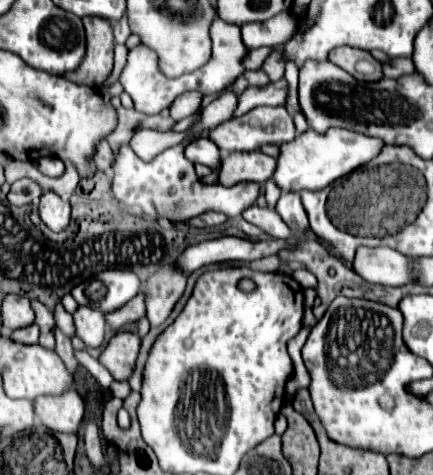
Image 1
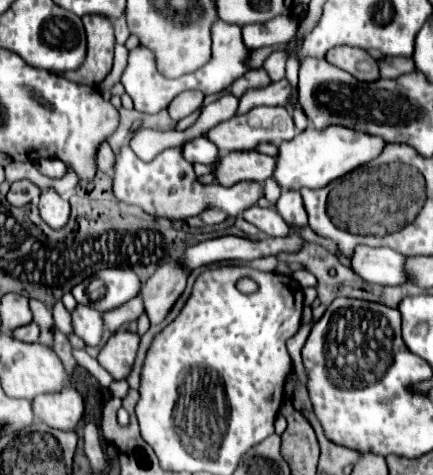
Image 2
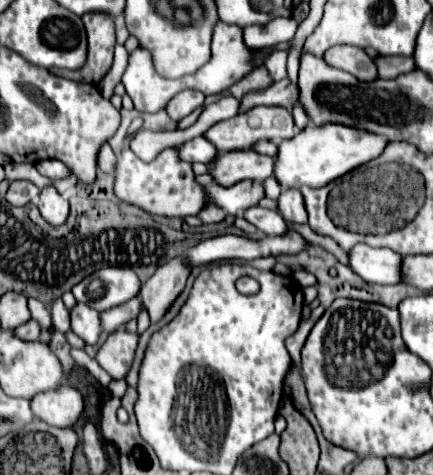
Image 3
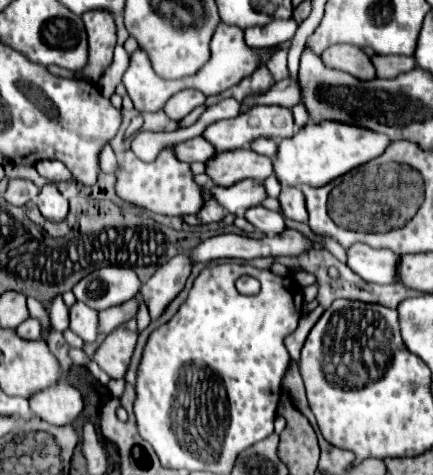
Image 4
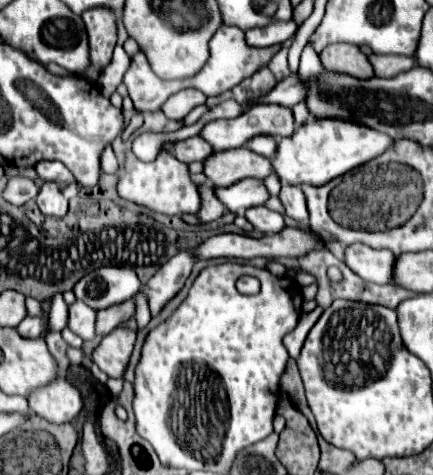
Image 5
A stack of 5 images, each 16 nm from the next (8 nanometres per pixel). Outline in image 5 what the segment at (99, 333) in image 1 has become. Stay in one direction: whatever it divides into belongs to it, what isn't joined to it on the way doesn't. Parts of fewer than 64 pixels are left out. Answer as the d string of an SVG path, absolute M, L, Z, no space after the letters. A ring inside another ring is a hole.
M76 300L70 306L70 318L68 328L78 334L82 340L94 340L96 338L96 310L88 308L80 300Z

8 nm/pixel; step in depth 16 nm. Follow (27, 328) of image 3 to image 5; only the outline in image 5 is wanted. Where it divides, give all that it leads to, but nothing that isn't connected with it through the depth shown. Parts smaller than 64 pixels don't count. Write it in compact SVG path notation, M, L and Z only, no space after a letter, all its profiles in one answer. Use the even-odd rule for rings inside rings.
M28 316L28 320L22 320L16 330L24 338L40 338L42 336L42 330L44 330L44 324L42 324L40 318Z

